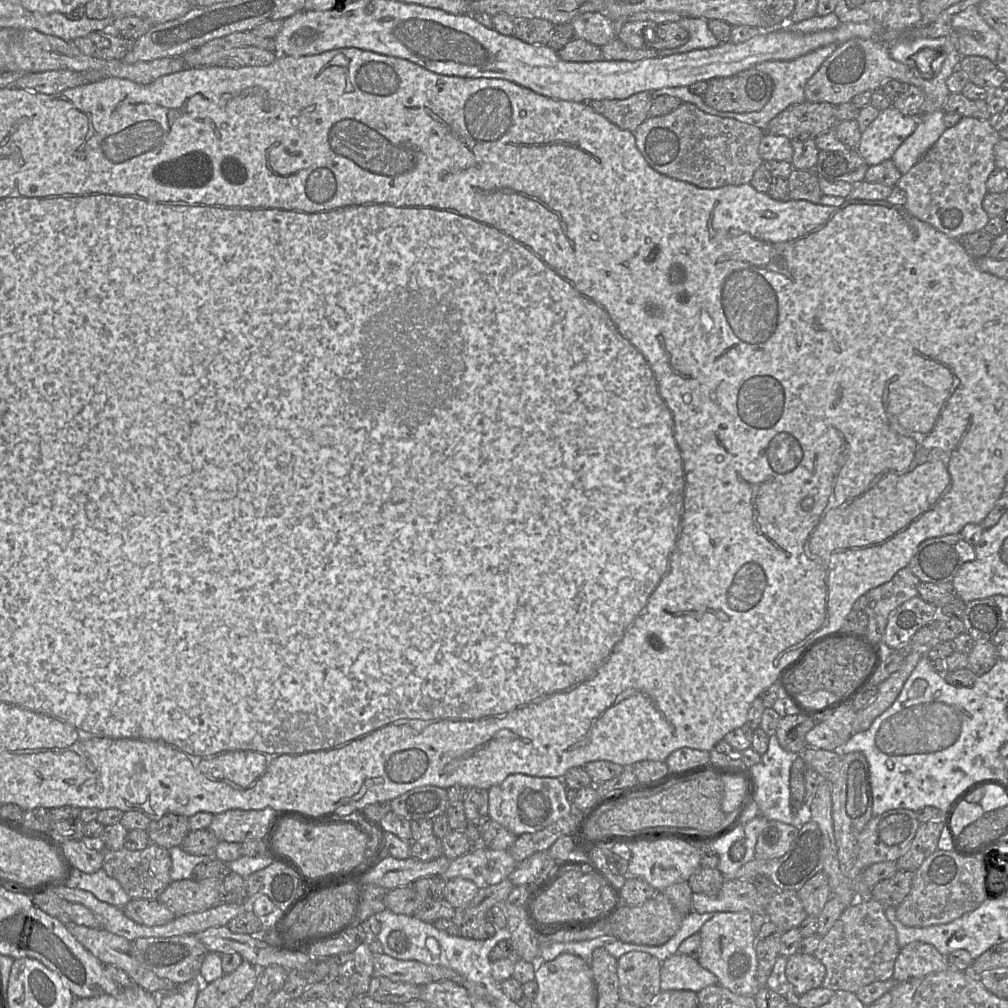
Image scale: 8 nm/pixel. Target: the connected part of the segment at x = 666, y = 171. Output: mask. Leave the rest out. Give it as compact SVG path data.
M684 102L669 114L648 117L633 133L636 147L653 170L666 177L705 189L750 183L755 171L764 162L758 150L764 134L763 129L754 125L710 115L694 104Z

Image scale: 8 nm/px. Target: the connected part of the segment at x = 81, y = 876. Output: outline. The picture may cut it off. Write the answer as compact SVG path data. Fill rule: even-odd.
M75 868L67 887L88 891L100 901L118 908L131 900L119 882L109 877L102 868L92 874Z

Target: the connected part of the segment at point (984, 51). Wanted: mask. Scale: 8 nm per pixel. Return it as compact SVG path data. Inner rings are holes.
M978 5L967 7L952 18L956 49L963 56L981 56L996 63L999 34L981 17Z

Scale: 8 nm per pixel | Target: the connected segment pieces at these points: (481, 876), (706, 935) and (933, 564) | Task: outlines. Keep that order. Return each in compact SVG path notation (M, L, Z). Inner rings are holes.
M484 848L452 860L442 877L446 880L465 878L482 889L508 878L518 864L509 850Z
M748 911L716 912L699 931L701 937L699 964L712 972L718 984L731 992L752 996L759 990L757 983L758 957L755 943L758 935L753 929L753 914Z
M960 533L930 538L923 541L910 560L908 567L921 582L952 582L957 571L967 561L976 557L975 546L968 543Z

